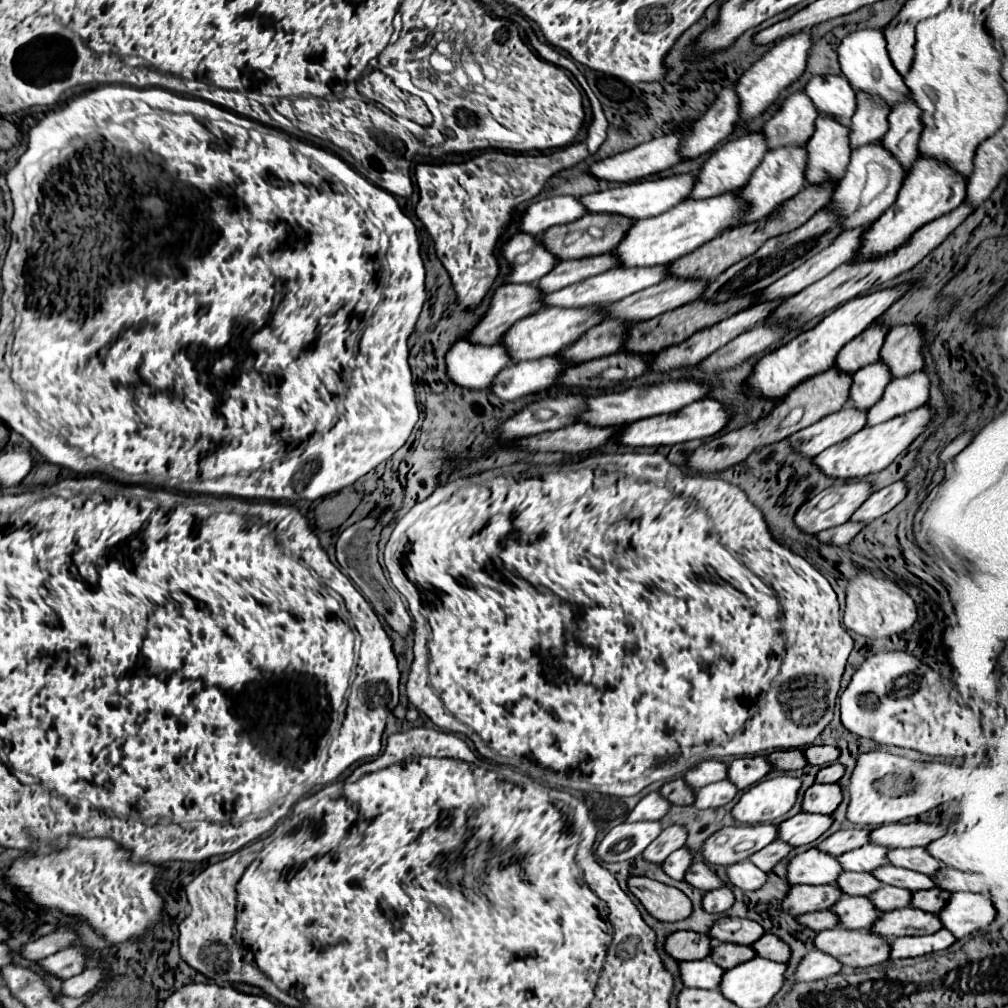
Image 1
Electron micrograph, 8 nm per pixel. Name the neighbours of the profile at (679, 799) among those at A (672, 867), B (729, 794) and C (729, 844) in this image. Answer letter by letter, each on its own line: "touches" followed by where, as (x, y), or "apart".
A: apart
B: touches (695, 796)
C: apart

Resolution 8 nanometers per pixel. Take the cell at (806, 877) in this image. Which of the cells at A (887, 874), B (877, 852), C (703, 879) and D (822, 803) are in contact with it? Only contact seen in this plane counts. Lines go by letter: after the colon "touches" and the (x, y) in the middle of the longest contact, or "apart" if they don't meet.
A: apart
B: touches (840, 863)
C: apart
D: apart

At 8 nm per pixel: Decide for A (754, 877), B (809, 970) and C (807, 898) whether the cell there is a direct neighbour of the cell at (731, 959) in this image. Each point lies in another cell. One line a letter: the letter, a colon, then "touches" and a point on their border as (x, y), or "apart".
A: apart
B: apart
C: apart

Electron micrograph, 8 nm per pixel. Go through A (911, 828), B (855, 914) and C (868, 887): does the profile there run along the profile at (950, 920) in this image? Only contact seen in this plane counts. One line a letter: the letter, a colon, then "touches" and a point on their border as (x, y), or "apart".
A: apart
B: apart
C: apart

